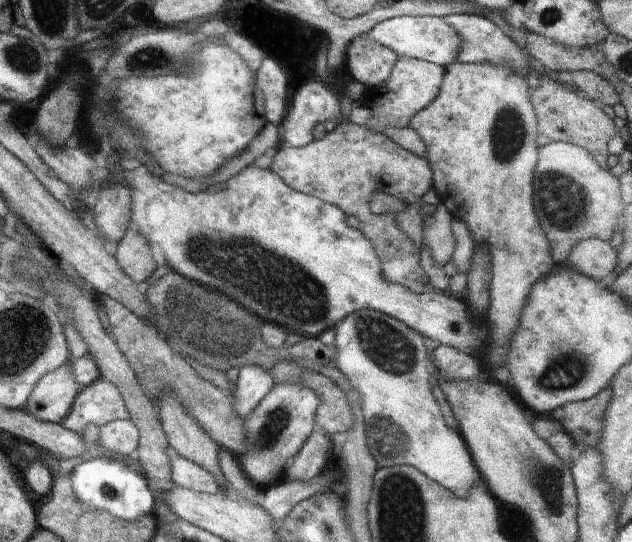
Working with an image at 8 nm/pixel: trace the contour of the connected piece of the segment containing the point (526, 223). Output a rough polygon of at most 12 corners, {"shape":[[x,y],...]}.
{"shape":[[444,67],[410,120],[432,188],[491,254],[485,360],[506,377],[556,262],[533,204],[533,89]]}

